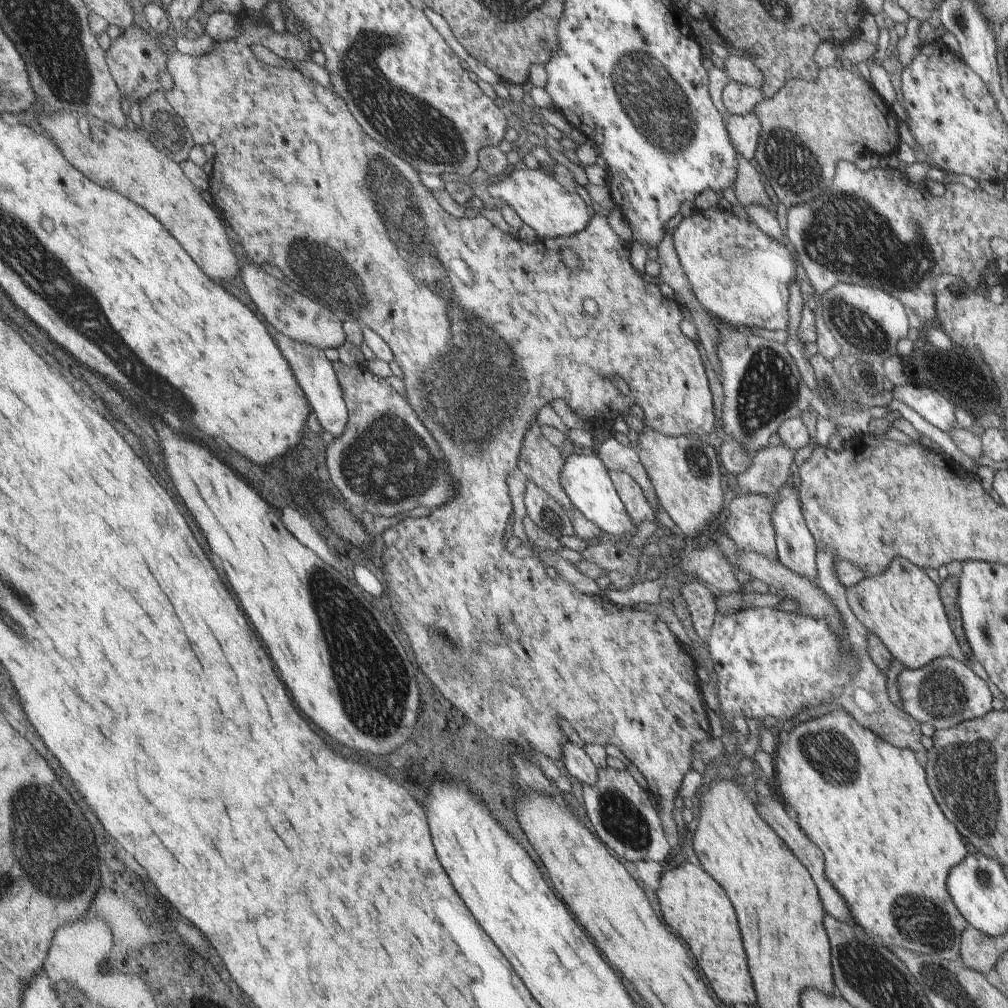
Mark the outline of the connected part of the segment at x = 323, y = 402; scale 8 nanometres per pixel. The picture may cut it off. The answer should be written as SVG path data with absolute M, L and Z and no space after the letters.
M277 332L275 341L284 352L285 358L289 360L295 370L297 382L305 391L308 401L312 404L313 410L317 413L318 419L330 438L340 437L344 434L346 425L346 406L343 387L339 382L334 363L327 358L323 349L300 343L285 334Z

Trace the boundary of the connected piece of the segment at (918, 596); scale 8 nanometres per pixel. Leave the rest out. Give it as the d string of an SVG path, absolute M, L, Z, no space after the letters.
M897 557L881 574L867 576L847 590L847 601L857 620L877 635L891 657L899 660L905 669L916 669L941 657L963 661L981 680L988 676L977 660L965 659L947 618L943 614L937 586L915 566L903 557Z

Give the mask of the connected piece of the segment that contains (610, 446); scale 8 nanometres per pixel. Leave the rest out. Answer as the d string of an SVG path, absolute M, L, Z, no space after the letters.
M613 436L600 439L600 441L602 441L601 446L599 446L597 452L599 452L599 458L604 466L617 472L626 472L628 475L632 475L641 486L644 494L648 496L649 506L652 507L655 513L660 504L635 450L631 447L622 446L615 441Z

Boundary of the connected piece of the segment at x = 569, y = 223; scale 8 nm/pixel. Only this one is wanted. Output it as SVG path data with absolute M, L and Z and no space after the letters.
M515 169L503 182L487 186L491 197L507 203L522 220L533 228L538 240L553 237L569 237L587 228L589 214L587 206L575 191L563 189L551 175L541 169Z

